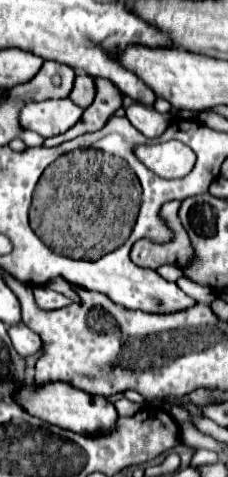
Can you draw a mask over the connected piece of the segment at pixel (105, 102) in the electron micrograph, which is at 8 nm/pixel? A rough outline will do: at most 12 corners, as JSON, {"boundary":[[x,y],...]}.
{"boundary":[[94,77],[96,97],[68,133],[46,139],[60,145],[100,131],[122,107],[122,91],[110,79]]}

